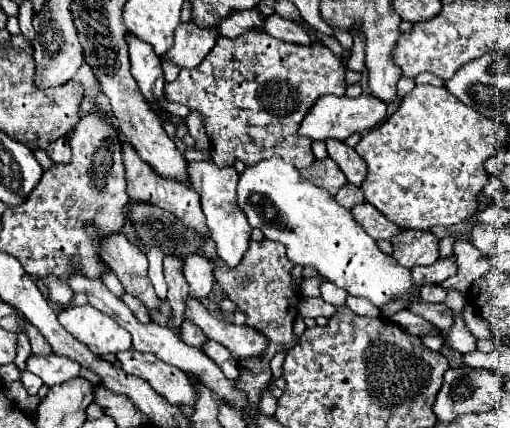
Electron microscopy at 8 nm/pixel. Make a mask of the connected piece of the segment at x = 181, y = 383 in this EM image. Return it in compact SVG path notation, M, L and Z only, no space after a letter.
M135 349L119 351L117 361L125 373L147 381L171 405L195 405L195 389L189 377L177 367L163 363L151 353L139 353Z

